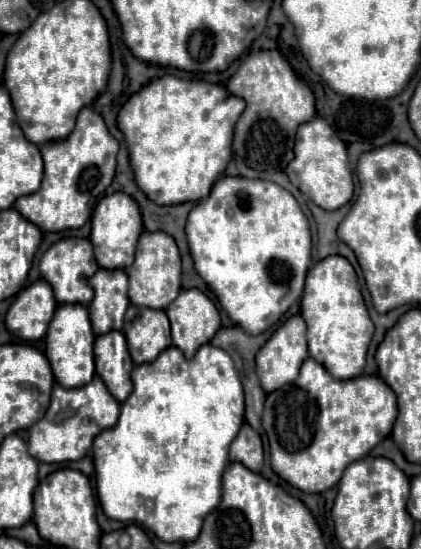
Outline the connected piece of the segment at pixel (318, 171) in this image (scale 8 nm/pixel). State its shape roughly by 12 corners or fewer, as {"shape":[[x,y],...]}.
{"shape":[[322,117],[300,125],[286,175],[318,207],[354,193],[346,143]]}

